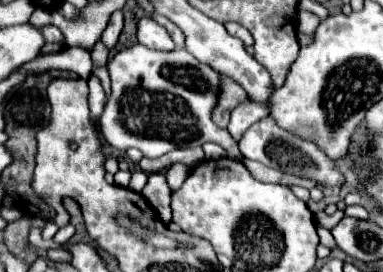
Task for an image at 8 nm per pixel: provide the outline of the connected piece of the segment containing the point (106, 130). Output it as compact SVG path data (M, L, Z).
M142 44L130 46L120 50L110 64L106 66L112 80L112 94L106 102L104 114L100 116L100 136L114 146L116 150L124 152L128 148L138 148L146 158L158 158L174 148L194 148L206 142L220 144L230 158L240 160L242 154L238 150L238 142L230 136L228 130L216 130L214 122L210 120L210 112L216 104L216 94L220 86L220 74L210 70L210 66L196 60L188 50L176 48L172 52L160 52L146 48Z

